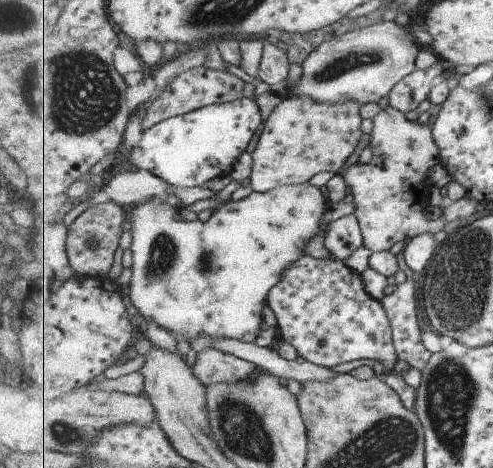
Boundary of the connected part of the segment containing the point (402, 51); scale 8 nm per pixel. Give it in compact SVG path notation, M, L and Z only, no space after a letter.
M383 21L382 23L363 27L360 29L345 32L330 41L324 42L316 48L307 58L307 62L303 64L303 78L294 88L285 88L283 91L283 99L287 95L309 95L320 103L335 104L353 99L361 104L376 103L385 98L387 94L395 88L406 76L415 72L416 60L418 59L421 46L410 36L410 28L408 25L397 24L394 21Z

